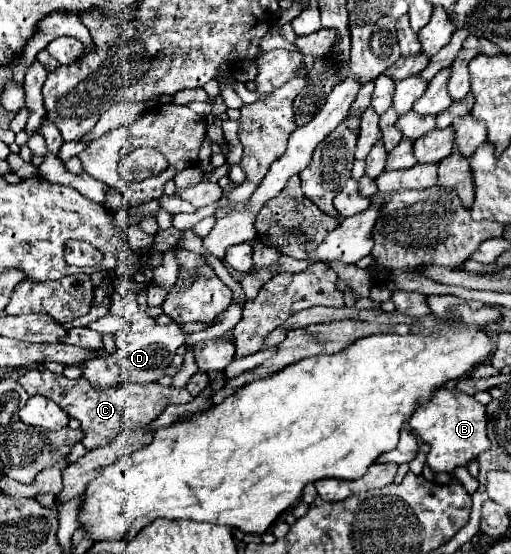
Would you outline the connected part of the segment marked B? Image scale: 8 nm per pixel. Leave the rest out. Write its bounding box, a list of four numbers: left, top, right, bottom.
[409,388,489,472]

